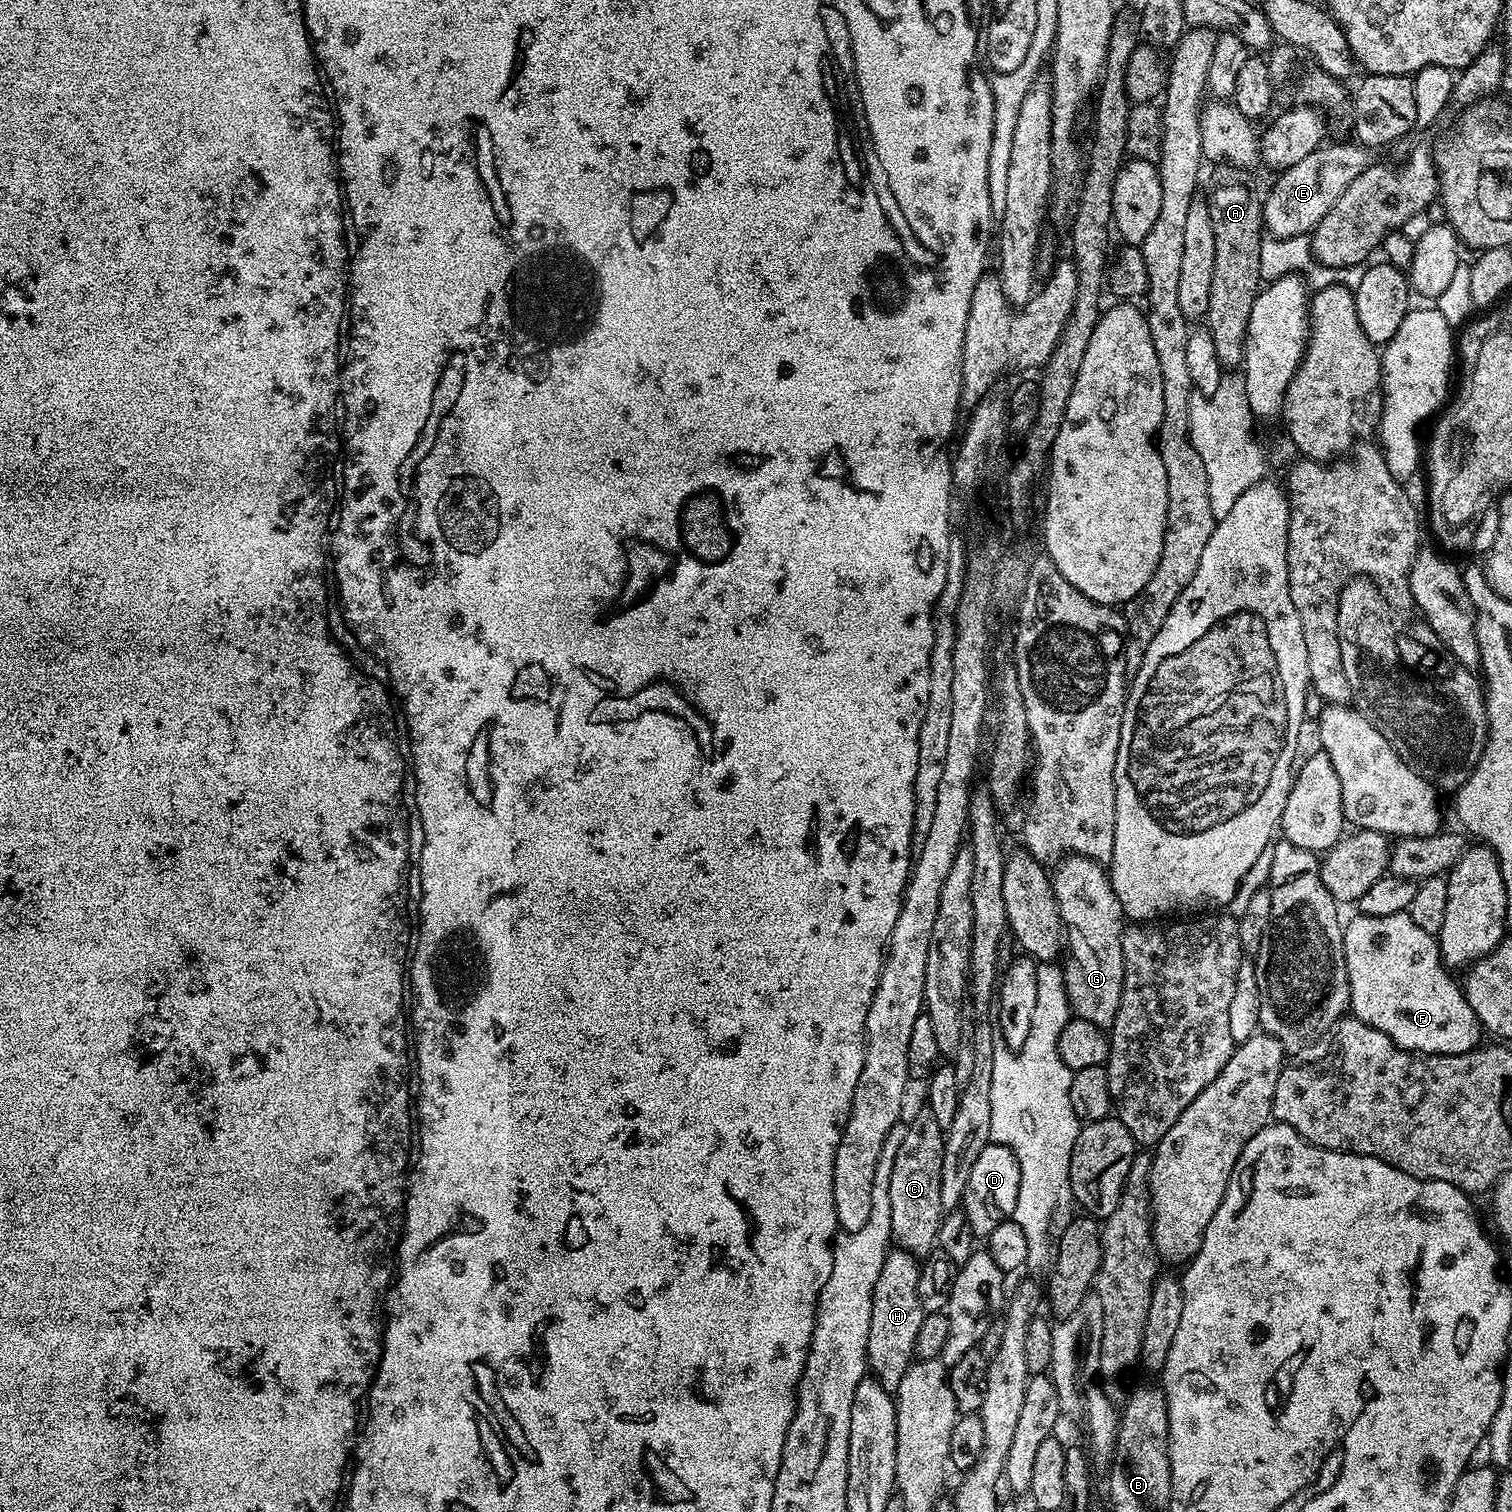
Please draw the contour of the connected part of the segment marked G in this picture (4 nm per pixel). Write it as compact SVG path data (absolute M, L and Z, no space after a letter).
M1068 854L1055 868L1051 873L1052 889L1066 929L1066 948L1072 951L1072 957L1062 964L1069 1009L1079 1019L1094 1022L1105 1030L1111 1029L1118 1014L1124 981L1124 911L1112 889L1109 873L1101 861L1092 860L1089 856Z

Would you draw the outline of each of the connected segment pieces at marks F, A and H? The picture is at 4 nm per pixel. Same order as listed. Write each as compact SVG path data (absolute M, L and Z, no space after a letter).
M1407 912L1398 914L1386 914L1385 916L1362 916L1353 915L1352 921L1344 924L1344 953L1346 954L1346 970L1350 978L1350 1012L1355 1019L1366 1022L1374 1026L1374 1030L1382 1030L1395 1044L1406 1052L1415 1052L1417 1054L1431 1054L1441 1056L1442 1054L1462 1054L1468 1052L1471 1048L1477 1047L1481 1043L1482 1027L1474 1010L1470 1010L1470 1002L1466 1002L1463 987L1455 980L1453 973L1449 971L1440 957L1440 942L1433 933L1421 930L1410 918Z
M1227 162L1217 163L1213 168L1216 169L1212 172L1212 189L1206 192L1215 243L1206 327L1210 338L1214 338L1214 350L1221 365L1239 365L1244 358L1250 310L1254 310L1256 293L1262 287L1260 244L1264 206L1261 197L1256 197L1256 188L1252 185L1253 173L1249 169L1233 168Z
M903 1250L889 1251L882 1262L882 1270L878 1273L878 1282L874 1282L872 1291L872 1309L870 1310L870 1338L868 1339L868 1368L871 1375L882 1387L894 1390L898 1382L902 1382L902 1374L906 1374L908 1367L916 1356L916 1339L918 1330L922 1327L922 1318L926 1313L922 1310L922 1302L918 1302L918 1278L920 1277L921 1261L911 1252Z

